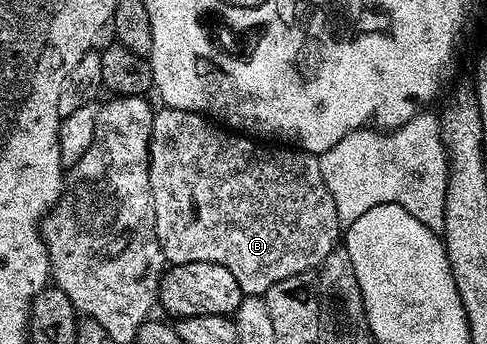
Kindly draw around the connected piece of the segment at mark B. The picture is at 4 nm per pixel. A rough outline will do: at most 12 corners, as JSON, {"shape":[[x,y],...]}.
{"shape":[[152,117],[165,260],[244,295],[341,242],[319,158]]}

